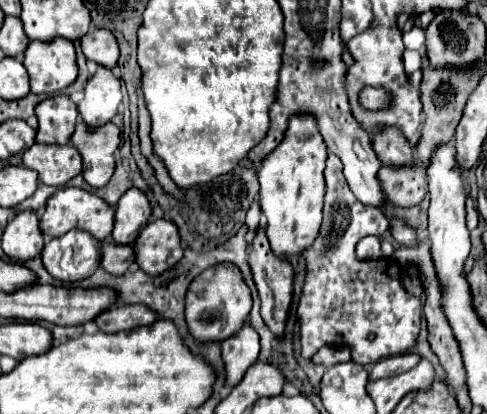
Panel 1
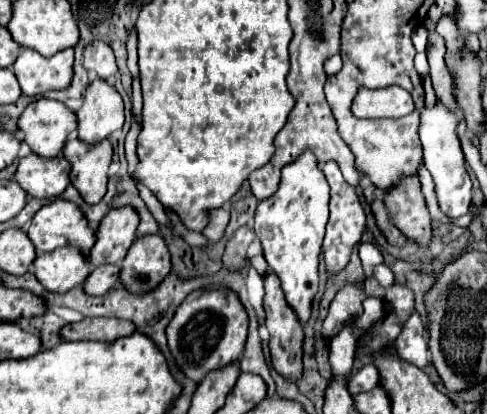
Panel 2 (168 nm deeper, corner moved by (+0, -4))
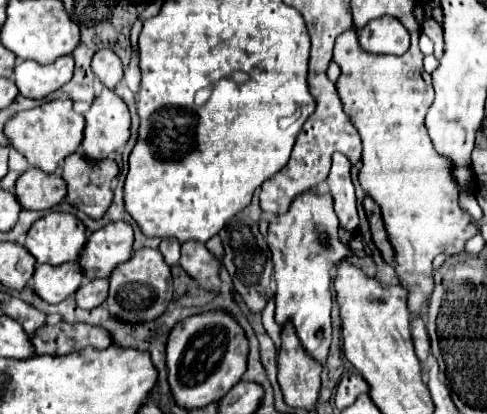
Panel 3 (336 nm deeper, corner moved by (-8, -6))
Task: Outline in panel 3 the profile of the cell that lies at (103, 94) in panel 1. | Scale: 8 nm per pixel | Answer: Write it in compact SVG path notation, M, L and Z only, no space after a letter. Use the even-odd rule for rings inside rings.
M104 88L102 94L92 102L90 110L84 114L86 116L86 128L84 128L84 140L82 140L82 152L84 156L92 160L106 158L110 152L120 150L128 138L130 138L130 112L126 102L116 96L112 90Z

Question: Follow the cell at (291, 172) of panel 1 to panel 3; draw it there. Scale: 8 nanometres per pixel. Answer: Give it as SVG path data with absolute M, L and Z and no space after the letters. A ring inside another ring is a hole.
M302 192L296 196L286 214L278 214L274 222L268 226L266 236L268 248L272 252L274 262L274 278L276 278L276 322L284 324L288 318L292 320L296 334L302 346L320 362L326 362L332 326L330 326L330 270L336 268L342 256L353 253L358 258L366 255L364 250L350 250L338 240L338 218L334 212L334 200L330 194ZM316 330L322 330L322 336L316 336Z

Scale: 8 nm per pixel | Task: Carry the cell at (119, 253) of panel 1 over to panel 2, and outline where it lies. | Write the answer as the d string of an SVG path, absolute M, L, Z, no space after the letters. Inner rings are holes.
M106 264L106 266L98 266L90 276L88 280L84 282L84 292L88 296L104 296L110 288L114 288L114 284L118 282L118 274L120 274L120 268L114 266L114 264Z

